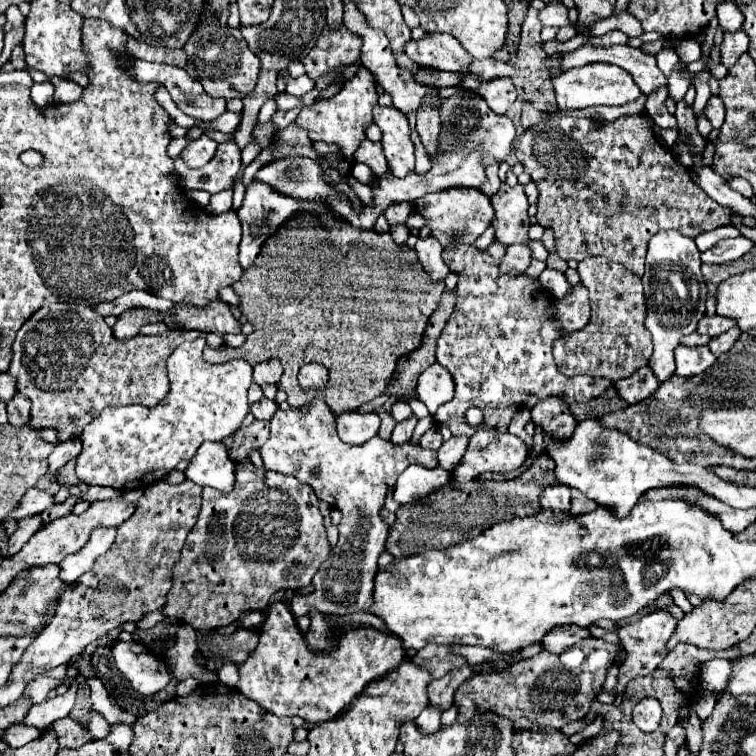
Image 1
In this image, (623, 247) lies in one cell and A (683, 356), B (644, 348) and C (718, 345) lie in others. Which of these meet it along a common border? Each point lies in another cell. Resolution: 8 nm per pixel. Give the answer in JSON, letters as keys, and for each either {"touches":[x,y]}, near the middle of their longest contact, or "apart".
{"A":"apart","B":{"touches":[615,262]},"C":"apart"}

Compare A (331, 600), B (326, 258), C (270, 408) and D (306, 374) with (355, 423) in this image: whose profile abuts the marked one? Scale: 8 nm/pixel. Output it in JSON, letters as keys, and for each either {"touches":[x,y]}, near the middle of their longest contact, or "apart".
{"A":{"touches":[347,443]},"B":{"touches":[347,411]},"C":"apart","D":"apart"}

